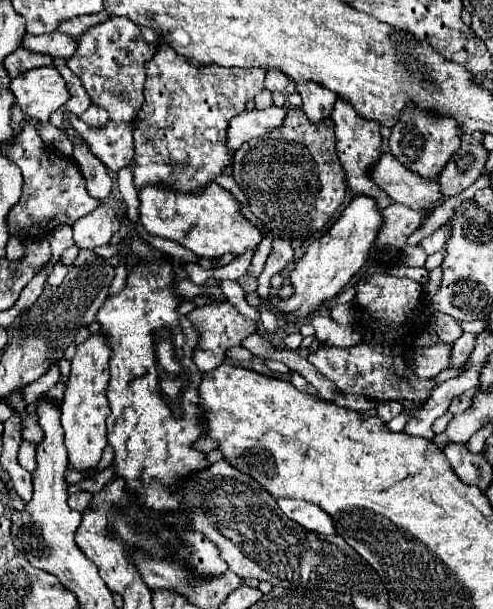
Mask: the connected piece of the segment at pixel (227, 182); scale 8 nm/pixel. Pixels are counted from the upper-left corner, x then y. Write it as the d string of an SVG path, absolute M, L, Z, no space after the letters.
M220 175L216 177L215 182L224 187L226 190L230 191L237 200L247 204L244 194L242 193L242 191L240 191L240 189L238 189L238 186L236 185L236 182L234 181L232 176Z

